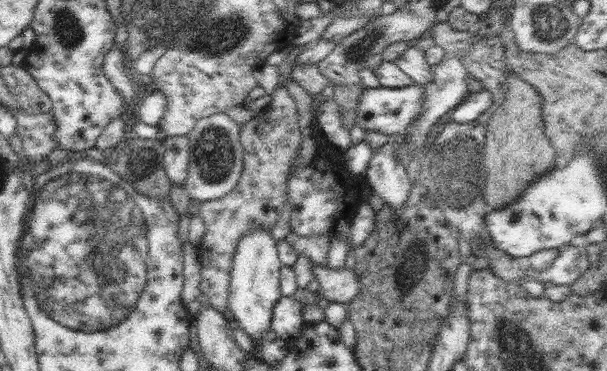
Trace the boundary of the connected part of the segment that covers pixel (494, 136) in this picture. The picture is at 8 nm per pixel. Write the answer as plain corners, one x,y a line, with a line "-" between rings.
514,73
507,76
507,86
505,101
488,119
483,148
483,195
489,207
498,210
514,204
531,182
553,170
559,162
555,148
545,133
541,109
543,98
539,91

